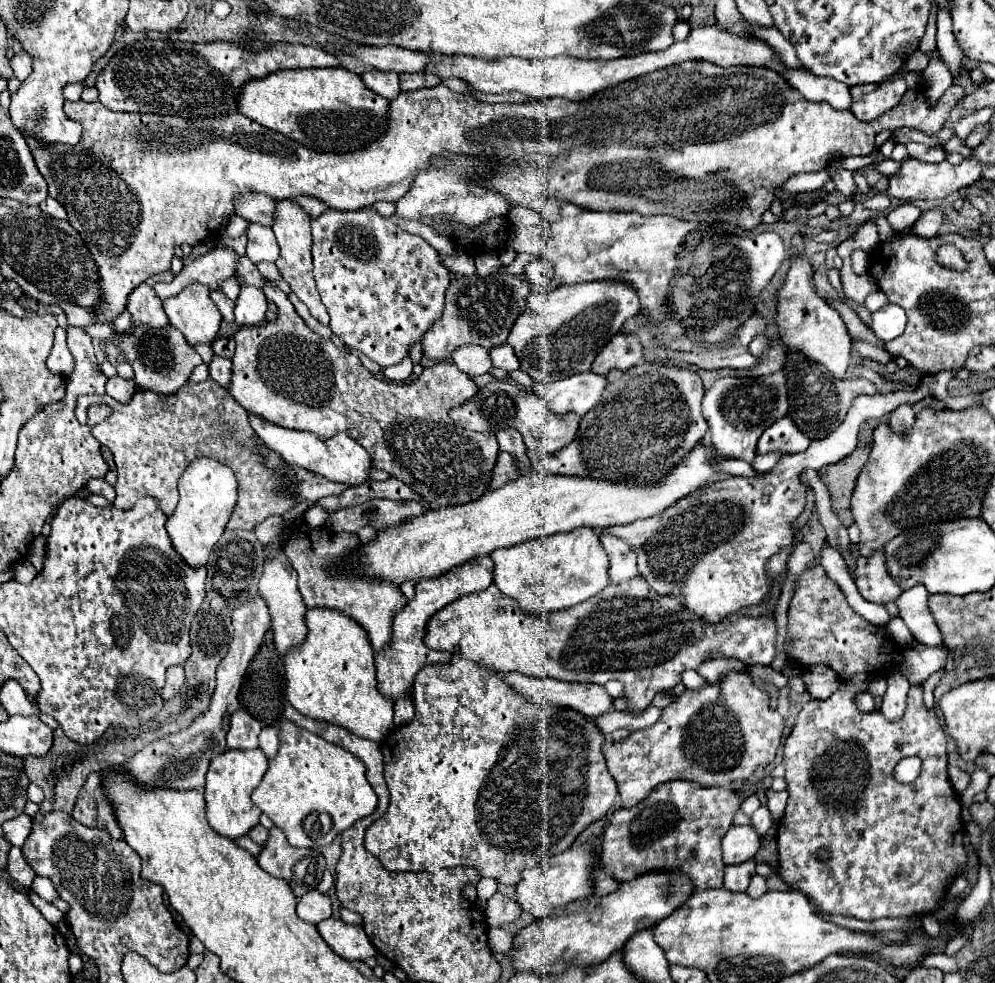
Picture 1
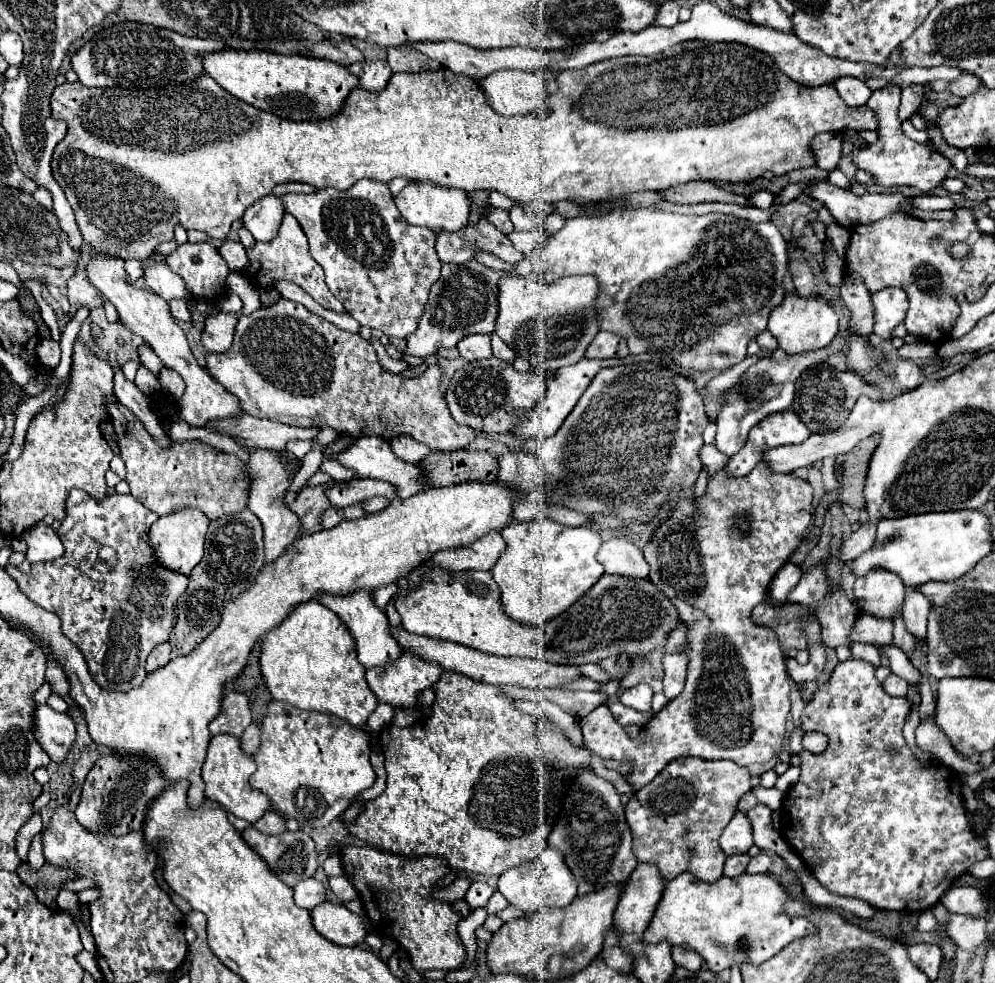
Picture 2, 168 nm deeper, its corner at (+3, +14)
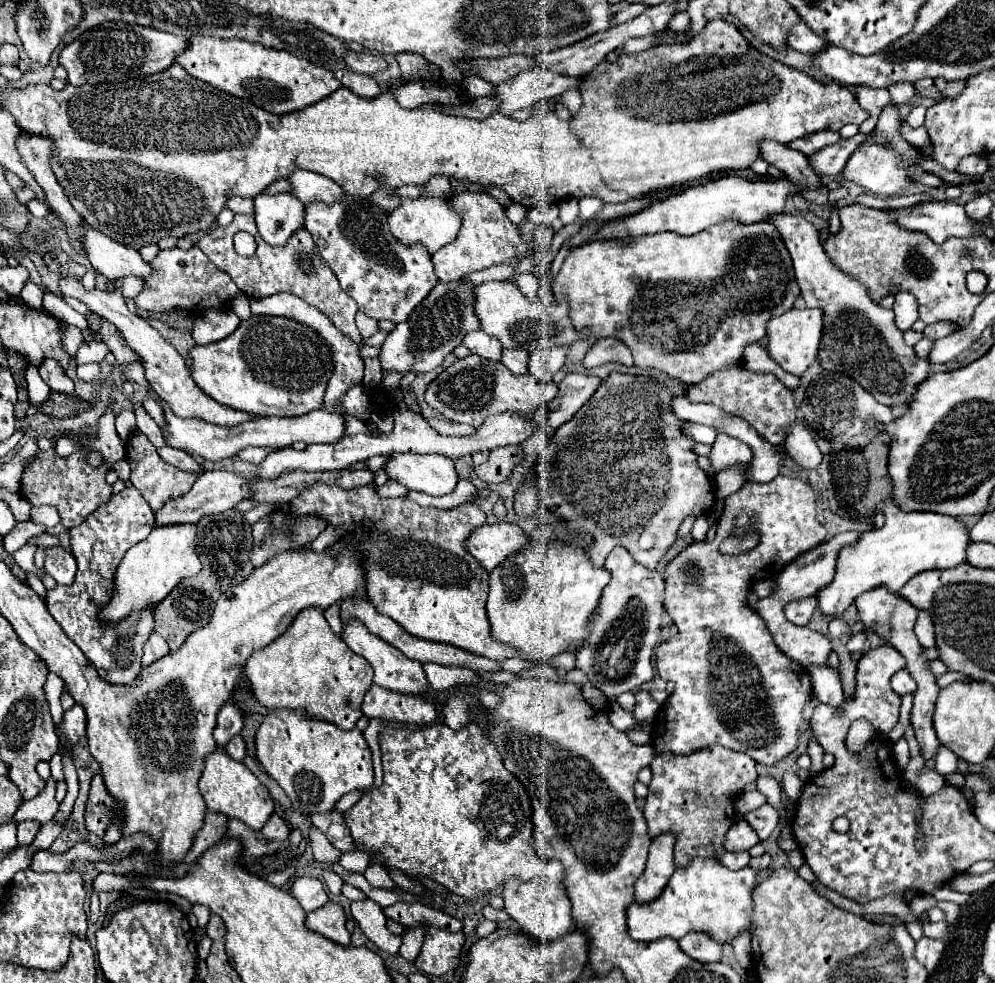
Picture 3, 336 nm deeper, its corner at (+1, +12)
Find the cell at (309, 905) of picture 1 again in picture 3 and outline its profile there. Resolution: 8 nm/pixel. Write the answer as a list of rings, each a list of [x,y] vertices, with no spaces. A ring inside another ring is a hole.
[[[297,877],[291,887],[291,893],[307,913],[323,907],[329,901],[323,883],[313,877]]]

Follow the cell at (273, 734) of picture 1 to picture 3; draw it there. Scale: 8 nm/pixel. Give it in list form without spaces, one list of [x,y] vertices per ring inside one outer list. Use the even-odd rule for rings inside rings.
[[[235,735],[235,737],[225,745],[225,751],[227,751],[233,759],[243,761],[243,757],[247,755],[247,749],[245,749],[245,741],[243,741],[243,737],[241,737],[241,735]]]

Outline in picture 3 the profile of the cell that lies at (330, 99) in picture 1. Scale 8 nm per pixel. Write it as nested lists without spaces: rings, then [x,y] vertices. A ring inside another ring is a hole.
[[[191,37],[189,47],[177,57],[177,63],[187,69],[199,81],[213,85],[225,93],[247,99],[269,113],[293,113],[309,107],[331,93],[341,83],[331,71],[299,59],[287,51],[267,49],[259,43],[247,43],[239,39],[213,39],[213,37]]]

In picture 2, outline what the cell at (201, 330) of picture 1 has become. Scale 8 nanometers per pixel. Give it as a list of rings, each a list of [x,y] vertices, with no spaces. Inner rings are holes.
[[[151,263],[143,271],[143,279],[149,291],[157,293],[163,299],[185,299],[189,301],[189,293],[185,293],[185,283],[177,277],[165,263]]]

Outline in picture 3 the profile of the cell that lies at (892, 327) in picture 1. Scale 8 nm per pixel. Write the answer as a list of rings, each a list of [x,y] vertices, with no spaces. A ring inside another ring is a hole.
[[[897,293],[893,313],[895,313],[895,325],[899,327],[899,331],[911,329],[911,325],[919,319],[917,299],[911,293]]]

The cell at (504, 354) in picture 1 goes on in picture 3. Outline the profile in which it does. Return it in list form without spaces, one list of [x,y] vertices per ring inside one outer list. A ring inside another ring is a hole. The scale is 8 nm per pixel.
[[[503,349],[501,363],[507,365],[515,375],[527,373],[527,361],[529,361],[529,355],[525,351],[519,351],[519,349]]]

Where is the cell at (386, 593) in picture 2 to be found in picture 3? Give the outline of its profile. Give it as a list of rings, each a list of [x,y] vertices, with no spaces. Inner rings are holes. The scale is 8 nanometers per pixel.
[[[340,602],[333,604],[329,609],[324,611],[324,615],[332,631],[340,636],[343,630],[343,624],[340,624]]]

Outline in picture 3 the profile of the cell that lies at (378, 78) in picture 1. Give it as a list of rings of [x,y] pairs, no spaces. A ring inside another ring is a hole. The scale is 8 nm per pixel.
[[[335,71],[335,77],[343,83],[343,87],[351,89],[353,93],[357,93],[365,99],[373,99],[381,93],[379,83],[371,75],[359,75],[353,71]]]

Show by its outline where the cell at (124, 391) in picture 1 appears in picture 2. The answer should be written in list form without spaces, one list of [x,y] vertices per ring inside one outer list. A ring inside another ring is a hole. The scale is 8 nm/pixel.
[[[115,371],[115,397],[121,405],[125,405],[131,413],[135,413],[135,417],[143,423],[143,427],[149,431],[149,435],[163,447],[163,449],[169,449],[171,445],[171,439],[167,437],[163,425],[161,425],[161,419],[157,415],[157,411],[151,407],[151,399],[147,395],[143,395],[135,383],[127,381],[123,377],[121,371]]]

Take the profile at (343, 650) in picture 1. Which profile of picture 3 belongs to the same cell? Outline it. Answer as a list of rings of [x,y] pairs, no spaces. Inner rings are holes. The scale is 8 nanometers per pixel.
[[[317,607],[303,609],[283,635],[255,651],[243,673],[251,683],[255,699],[267,709],[307,709],[309,715],[343,729],[353,729],[363,717],[363,695],[373,683],[371,665],[331,631],[323,609]]]

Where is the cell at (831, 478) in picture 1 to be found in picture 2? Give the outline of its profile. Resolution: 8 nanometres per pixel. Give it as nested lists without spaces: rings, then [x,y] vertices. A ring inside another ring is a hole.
[[[879,435],[863,439],[853,451],[843,455],[843,473],[841,473],[841,487],[835,491],[837,497],[855,507],[863,509],[865,507],[865,497],[863,497],[863,487],[867,479],[867,467],[873,451],[879,445]]]

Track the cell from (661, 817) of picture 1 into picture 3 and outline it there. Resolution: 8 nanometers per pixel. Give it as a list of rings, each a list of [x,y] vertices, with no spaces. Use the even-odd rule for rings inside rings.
[[[709,747],[689,755],[673,755],[665,751],[653,757],[651,771],[653,779],[643,809],[649,837],[655,839],[663,833],[675,837],[675,869],[683,869],[695,859],[717,861],[725,853],[723,841],[735,821],[733,803],[743,787],[757,779],[755,761],[723,747]]]

